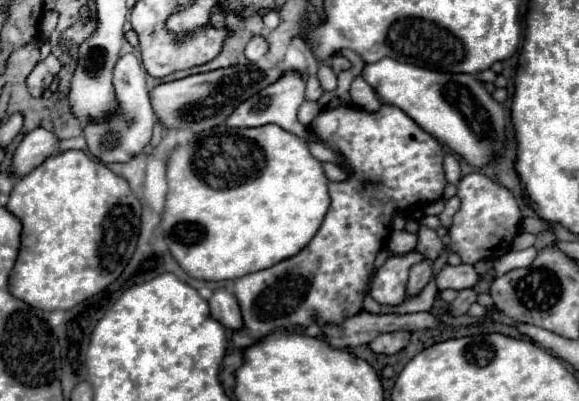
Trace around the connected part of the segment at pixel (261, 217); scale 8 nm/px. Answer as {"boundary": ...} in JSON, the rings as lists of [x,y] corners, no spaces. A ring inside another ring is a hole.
{"boundary":[[[223,125],[199,133],[187,145],[179,145],[171,151],[167,183],[169,191],[161,219],[163,239],[183,271],[203,281],[239,279],[297,255],[297,251],[313,239],[329,207],[327,177],[321,163],[309,153],[305,139],[277,125],[253,129]]]}

